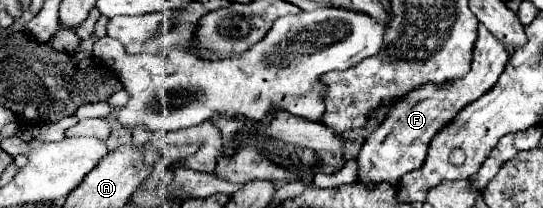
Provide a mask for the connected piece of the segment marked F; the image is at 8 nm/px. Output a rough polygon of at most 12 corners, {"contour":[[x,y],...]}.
{"contour":[[483,25],[471,71],[397,101],[357,155],[357,183],[397,185],[487,93],[507,51]]}

